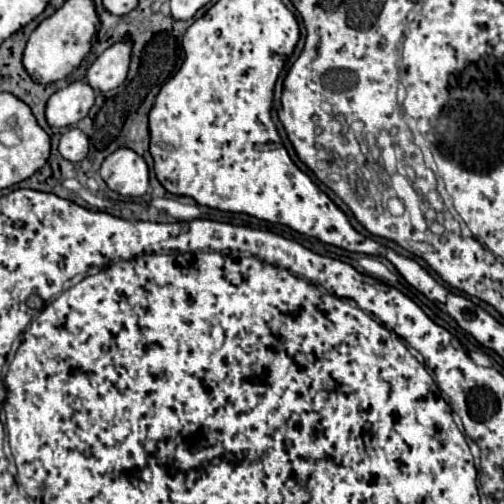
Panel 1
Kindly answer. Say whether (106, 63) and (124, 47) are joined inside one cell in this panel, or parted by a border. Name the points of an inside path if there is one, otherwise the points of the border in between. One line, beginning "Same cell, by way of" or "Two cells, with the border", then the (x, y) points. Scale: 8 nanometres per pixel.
Same cell, by way of (112, 53)

